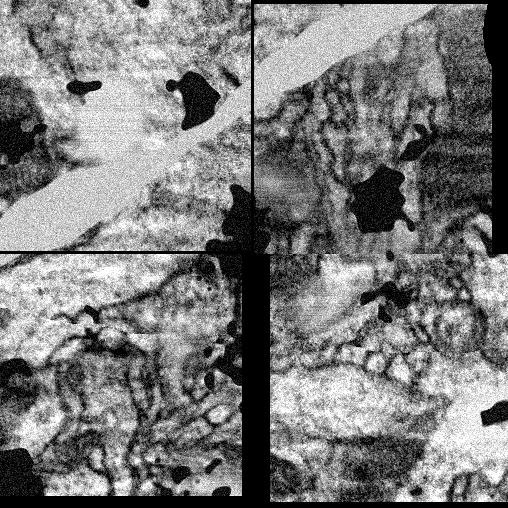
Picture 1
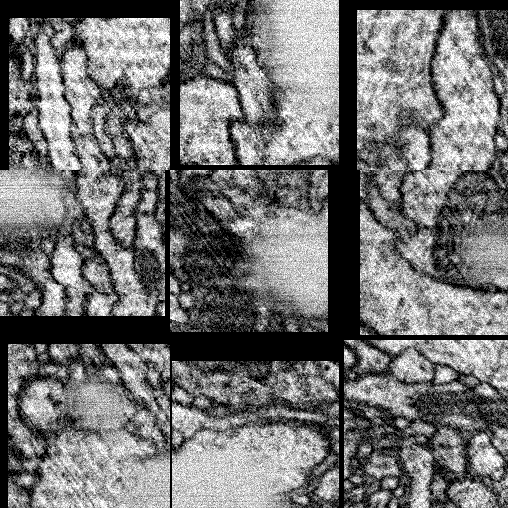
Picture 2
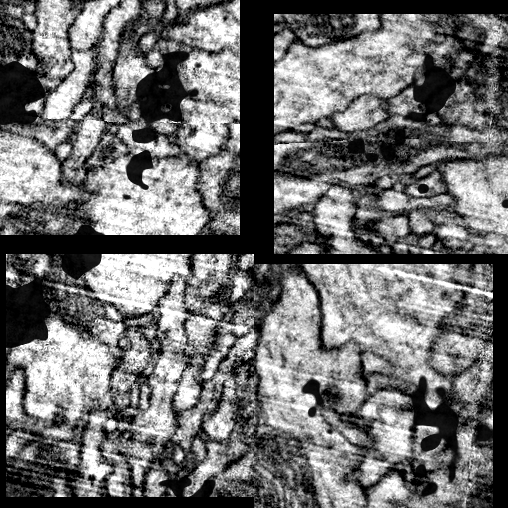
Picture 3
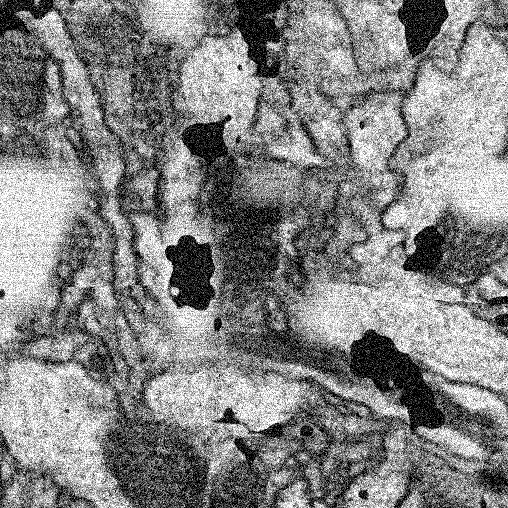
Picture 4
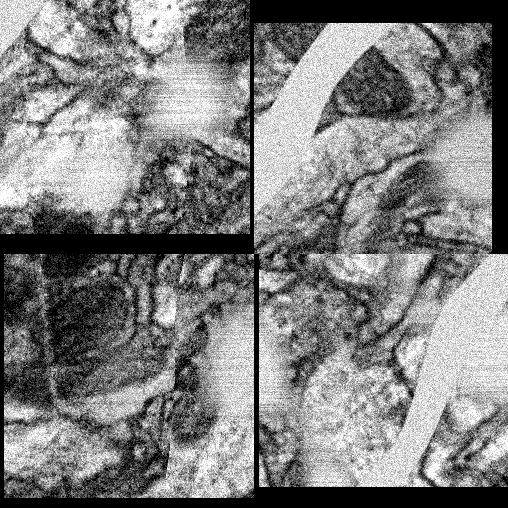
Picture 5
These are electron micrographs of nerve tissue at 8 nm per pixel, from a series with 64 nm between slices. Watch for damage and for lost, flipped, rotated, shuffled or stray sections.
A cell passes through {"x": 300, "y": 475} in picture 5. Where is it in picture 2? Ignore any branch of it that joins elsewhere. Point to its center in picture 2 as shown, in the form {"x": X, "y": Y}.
{"x": 459, "y": 204}

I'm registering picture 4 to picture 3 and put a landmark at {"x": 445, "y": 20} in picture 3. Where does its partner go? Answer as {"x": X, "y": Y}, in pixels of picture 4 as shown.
{"x": 336, "y": 233}

